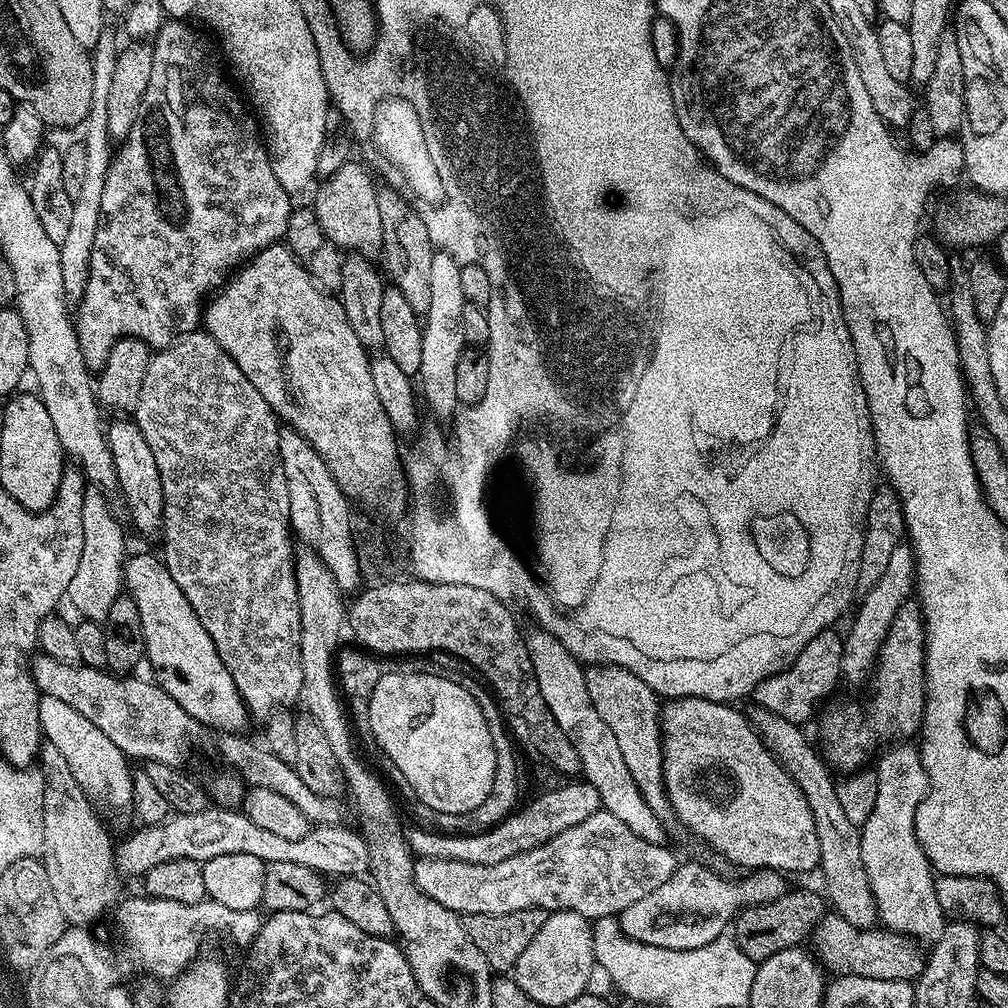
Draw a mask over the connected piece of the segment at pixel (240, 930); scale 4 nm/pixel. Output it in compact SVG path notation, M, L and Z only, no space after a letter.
M147 894L139 895L129 900L121 899L115 905L116 924L121 934L132 943L132 952L141 970L149 972L152 975L149 977L160 982L171 981L197 959L201 955L200 947L204 939L211 932L243 946L251 945L252 939L260 933L262 916L256 910L230 910L230 906L222 906L207 898L197 904L187 904Z

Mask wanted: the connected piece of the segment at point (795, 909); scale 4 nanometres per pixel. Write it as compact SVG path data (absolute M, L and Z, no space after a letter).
M796 888L793 892L791 889L776 900L745 907L734 920L734 939L743 954L759 962L770 958L770 954L778 954L778 950L803 945L826 915L825 897L817 892L811 892L808 888Z

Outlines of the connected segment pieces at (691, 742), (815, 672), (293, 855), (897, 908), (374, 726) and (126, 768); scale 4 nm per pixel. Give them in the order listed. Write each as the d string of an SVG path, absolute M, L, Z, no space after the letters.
M693 696L669 699L661 707L660 734L664 741L664 793L668 795L672 815L677 821L680 819L698 839L705 840L718 855L725 856L726 859L742 868L748 868L744 870L775 868L781 874L789 874L788 872L815 873L820 867L820 851L818 850L818 830L814 830L814 814L810 812L810 806L800 787L793 782L787 770L777 762L771 750L764 745L762 738L756 733L751 719L745 714L743 716L736 708L739 707L728 702L694 698Z
M835 627L822 630L806 642L802 654L788 668L783 668L778 674L758 682L752 692L751 699L761 708L778 714L790 722L801 726L807 725L807 720L817 711L816 704L823 705L829 699L828 695L841 683L840 667L842 666L842 646L844 645L841 633Z
M210 806L206 810L198 810L198 814L181 812L169 815L162 824L137 827L137 832L129 840L124 840L121 844L119 841L115 845L116 871L121 877L143 878L161 862L203 862L222 854L251 854L253 858L263 860L265 865L274 862L298 862L298 866L310 866L310 870L325 878L363 877L372 866L368 841L359 831L354 832L344 827L343 823L317 824L309 827L302 838L281 838L279 834L250 822L248 813L243 810Z
M896 742L884 753L879 753L880 761L874 765L878 778L878 798L874 801L874 814L866 818L860 828L860 845L862 846L862 866L866 870L866 878L870 882L870 890L874 894L876 915L879 923L887 931L898 932L901 936L910 936L917 942L934 942L942 938L942 930L946 923L945 914L938 904L934 869L914 830L914 818L918 806L924 801L928 792L928 775L922 766L920 749L912 742Z
M385 674L379 678L378 684L374 686L373 694L369 699L368 706L369 722L367 731L372 732L376 739L376 744L382 750L383 758L389 759L393 763L395 771L401 778L408 783L408 788L413 793L415 799L431 807L431 809L440 810L443 813L458 815L467 811L474 810L476 806L482 805L494 781L495 772L495 750L494 742L491 741L490 730L487 729L487 721L482 716L482 710L479 709L479 703L470 693L459 685L458 682L447 680L432 680L432 676L412 676L410 674Z
M43 695L39 704L38 722L43 739L58 746L62 758L66 758L66 766L70 766L70 774L74 774L78 786L82 786L89 800L97 805L108 800L112 808L127 809L131 805L133 765L129 757L118 750L118 746L114 746L114 742L110 742L110 738L106 738L106 734L102 734L98 726L94 726L94 722L90 722L90 718L84 718L72 706L58 698Z

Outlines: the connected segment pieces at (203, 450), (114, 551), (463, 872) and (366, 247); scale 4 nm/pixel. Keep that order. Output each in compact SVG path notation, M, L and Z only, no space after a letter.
M197 330L197 331L195 331L195 332L187 332L187 334L185 334L185 336L181 336L181 337L180 337L180 339L179 339L179 340L175 340L175 341L174 341L174 343L173 343L173 344L172 344L172 345L170 345L170 347L169 347L169 348L162 348L162 349L159 349L159 351L157 351L157 352L156 352L156 353L155 353L155 355L153 355L153 358L152 358L152 361L151 361L151 362L150 362L150 366L146 366L146 378L142 378L142 394L141 394L141 396L139 396L139 398L138 398L138 406L137 406L137 407L136 407L136 411L135 411L135 413L134 413L134 419L135 419L135 421L136 421L136 424L137 424L137 426L139 426L139 427L140 427L140 429L141 429L141 430L142 430L142 438L146 438L146 443L148 443L148 444L149 444L149 445L150 445L150 451L152 451L152 453L154 453L154 463L155 463L155 464L157 464L157 466L158 466L158 474L159 474L159 475L160 475L160 477L161 477L161 478L162 478L162 494L163 494L163 495L164 495L164 534L163 534L163 537L162 537L162 545L163 545L163 544L164 544L164 552L163 552L163 551L162 551L162 559L163 559L163 562L164 562L164 564L165 564L165 565L166 565L166 567L167 567L167 568L168 568L168 573L169 573L169 574L170 574L170 578L174 578L174 582L178 582L178 586L179 586L179 587L180 587L180 589L181 589L181 590L182 590L182 594L183 594L183 595L184 595L184 597L186 597L186 599L188 599L188 601L189 601L189 602L190 602L190 606L191 606L191 607L192 607L192 608L193 608L193 610L195 610L195 611L196 611L196 613L197 613L197 614L198 614L198 618L199 618L199 619L200 619L200 621L201 621L201 622L202 622L202 626L203 626L203 627L204 627L204 629L205 629L205 630L206 630L206 634L210 634L210 638L211 638L211 639L212 639L212 641L213 641L213 642L214 642L214 646L215 646L215 647L216 647L216 649L217 649L217 650L218 650L218 658L222 658L222 662L223 662L223 663L224 663L224 665L225 665L225 666L226 666L226 670L230 670L230 678L234 678L234 686L238 686L238 694L239 694L239 695L240 695L240 697L242 697L242 699L243 699L243 700L244 700L244 704L245 704L245 706L246 706L246 707L247 707L247 708L248 708L248 715L249 715L249 717L251 717L251 719L252 719L252 720L253 720L253 721L256 721L256 720L260 720L260 722L264 722L264 721L267 721L267 720L268 720L268 718L269 718L269 716L271 716L271 715L272 715L272 713L273 713L273 712L275 712L275 711L277 711L277 710L280 710L280 709L283 709L283 708L284 708L284 707L285 707L285 706L292 706L292 705L288 705L288 704L292 704L292 703L294 703L294 702L295 702L295 703L297 703L297 701L299 701L299 700L300 700L300 691L301 691L301 690L302 690L302 658L301 658L301 657L300 657L300 611L299 611L299 610L298 610L298 582L297 582L297 581L296 581L296 558L295 558L295 555L294 555L294 547L293 547L293 548L292 548L292 544L293 544L293 545L294 545L294 533L293 533L293 530L292 530L292 523L291 523L291 522L290 522L290 490L289 490L289 489L288 489L288 487L287 487L287 486L286 486L286 474L285 474L285 473L284 473L284 471L283 471L283 470L282 470L282 458L281 458L281 457L280 457L280 451L279 451L279 450L278 450L278 438L279 438L279 437L280 437L280 429L281 429L281 427L280 427L280 426L279 426L279 425L278 425L278 421L277 421L277 418L276 418L276 415L274 415L274 414L273 414L273 412L272 412L272 407L270 407L270 406L269 406L269 405L268 405L268 403L267 403L267 402L266 402L266 398L262 398L262 394L258 394L258 390L254 390L254 386L253 386L253 384L251 384L251 383L250 383L250 378L246 378L246 374L242 374L242 370L238 370L238 362L234 362L234 358L230 358L230 354L226 354L226 350L222 350L222 346L218 346L218 342L214 342L214 338L213 338L213 337L212 337L212 335L211 335L211 334L209 334L209 332L205 332L205 331L203 331L203 330Z
M88 490L82 504L82 559L66 593L67 603L72 603L85 620L107 621L110 608L122 594L122 581L126 563L124 528L116 521L105 493Z
M601 810L590 814L586 822L570 826L570 830L562 830L562 834L550 838L550 842L534 846L522 854L514 854L506 858L506 862L471 864L421 856L414 863L414 882L422 894L434 898L434 902L461 917L470 914L514 914L514 910L544 908L548 913L577 912L593 922L607 916L619 917L626 906L634 906L638 898L646 898L646 894L658 890L658 886L674 874L677 866L678 859L668 846L640 838L634 830L630 830L630 826L618 822L614 814Z
M355 159L347 160L338 170L334 170L334 174L319 181L314 211L326 238L330 238L337 248L348 254L372 258L375 252L377 255L382 249L382 221L376 197L378 186L372 182L373 173L363 163L356 163Z

